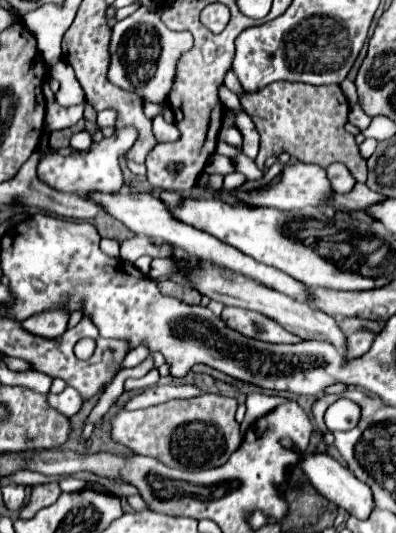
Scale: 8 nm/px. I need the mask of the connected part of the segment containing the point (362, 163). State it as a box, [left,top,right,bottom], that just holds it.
[240,82,366,182]

